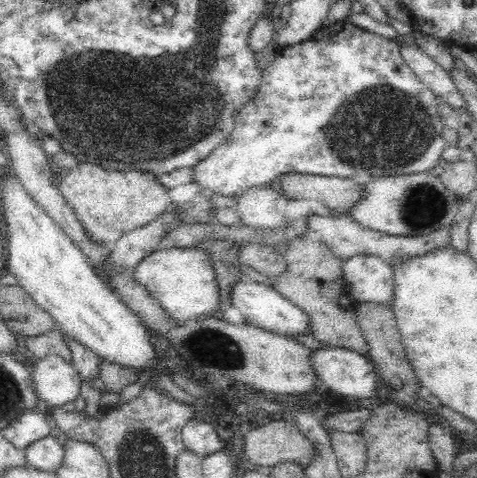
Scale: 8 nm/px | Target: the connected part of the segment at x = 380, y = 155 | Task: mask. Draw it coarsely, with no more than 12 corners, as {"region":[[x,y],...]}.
{"region":[[348,19],[282,47],[192,167],[238,196],[288,172],[426,172],[440,99]]}

